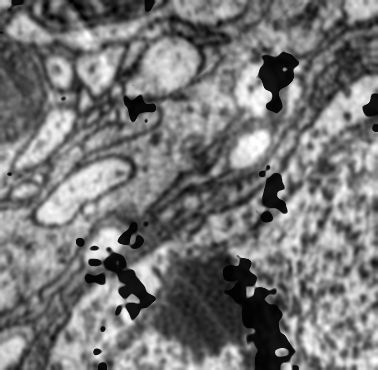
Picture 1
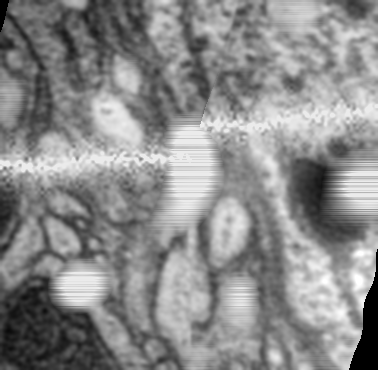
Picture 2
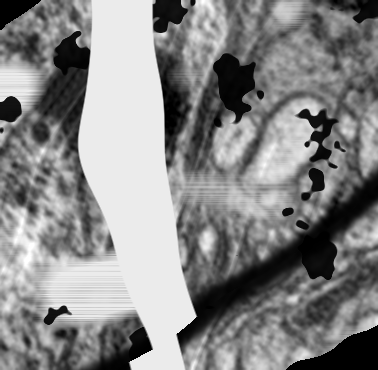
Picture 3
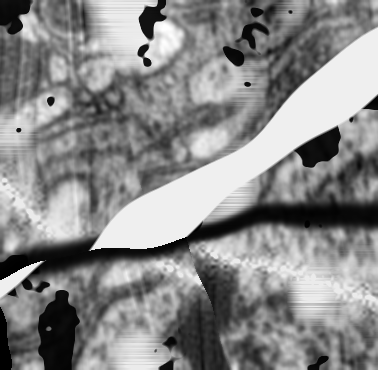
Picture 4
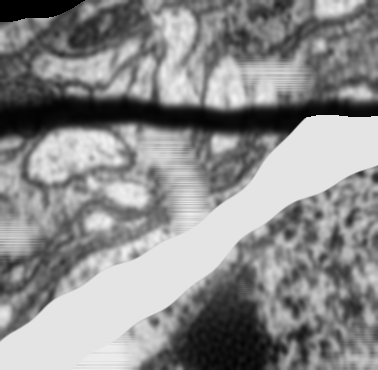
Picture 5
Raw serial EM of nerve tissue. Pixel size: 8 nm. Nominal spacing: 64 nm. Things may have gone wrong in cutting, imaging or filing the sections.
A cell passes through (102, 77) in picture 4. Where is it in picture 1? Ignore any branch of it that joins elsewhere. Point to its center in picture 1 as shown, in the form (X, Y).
(100, 72)

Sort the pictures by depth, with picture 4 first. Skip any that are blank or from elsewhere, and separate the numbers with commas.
4, 1, 5, 2, 3

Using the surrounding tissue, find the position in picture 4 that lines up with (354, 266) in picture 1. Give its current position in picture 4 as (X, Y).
(349, 245)

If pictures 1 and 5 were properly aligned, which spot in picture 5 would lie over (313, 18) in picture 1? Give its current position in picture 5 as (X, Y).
(280, 6)

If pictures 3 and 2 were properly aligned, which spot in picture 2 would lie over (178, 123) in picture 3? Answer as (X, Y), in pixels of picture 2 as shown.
(294, 193)

